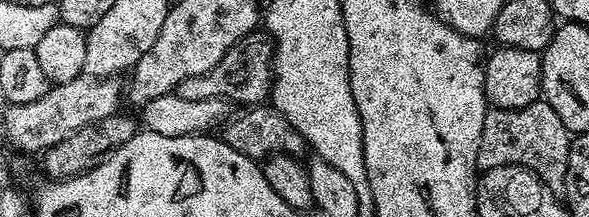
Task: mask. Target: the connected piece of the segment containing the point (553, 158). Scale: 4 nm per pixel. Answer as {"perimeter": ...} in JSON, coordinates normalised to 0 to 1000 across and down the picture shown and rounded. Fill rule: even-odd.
{"perimeter":[[[912,461],[874,507],[832,498],[822,535],[822,590],[815,608],[812,774],[823,793],[844,765],[883,765],[890,783],[902,783],[947,903],[961,866],[969,687],[968,594],[958,553],[951,553],[951,535],[944,535],[944,498],[937,498],[925,461]]]}

